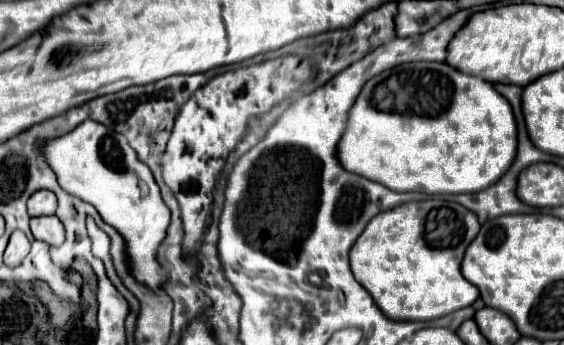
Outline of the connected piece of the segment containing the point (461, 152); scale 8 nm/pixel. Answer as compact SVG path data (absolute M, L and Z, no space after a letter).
M409 62L409 64L401 64L397 68L385 70L377 76L373 76L371 80L365 82L365 86L361 88L359 96L355 98L351 110L349 110L349 120L347 120L347 128L337 144L337 160L341 162L341 166L347 172L359 174L367 180L379 182L395 192L425 192L425 194L465 194L465 192L473 192L473 190L483 190L485 186L491 186L493 182L497 182L497 178L501 178L501 174L505 174L505 170L511 166L515 154L517 154L517 126L515 126L515 118L513 118L513 110L509 106L509 102L485 80L477 78L477 76L469 76L463 74L455 68L451 68L445 62Z

